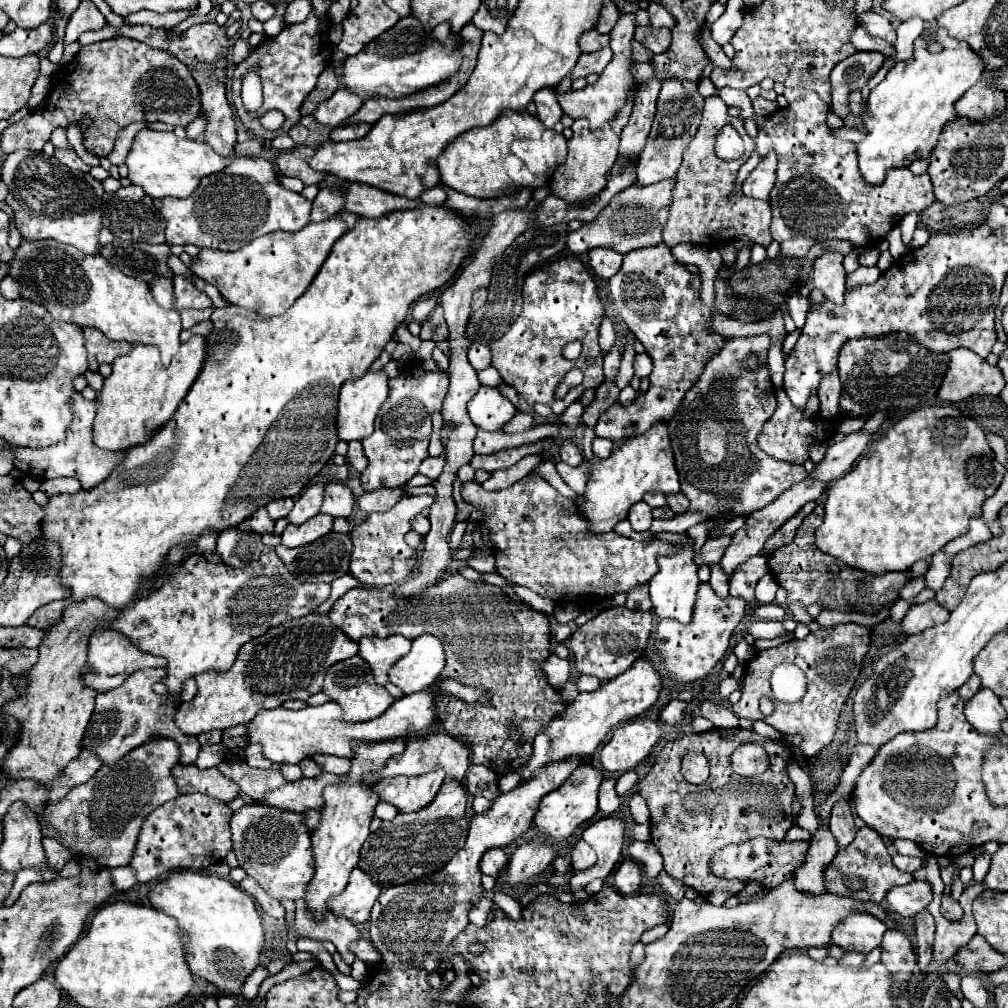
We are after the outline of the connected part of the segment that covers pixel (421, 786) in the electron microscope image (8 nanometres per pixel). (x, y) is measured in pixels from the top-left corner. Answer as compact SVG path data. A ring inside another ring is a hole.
M431 771L421 777L391 777L379 781L373 791L381 801L397 807L399 813L411 813L423 809L433 801L439 787L443 785L443 779L443 771Z

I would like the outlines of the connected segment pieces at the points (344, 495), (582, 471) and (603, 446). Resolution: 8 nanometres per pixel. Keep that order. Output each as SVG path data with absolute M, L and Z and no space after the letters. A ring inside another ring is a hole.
M327 483L325 493L323 493L323 505L319 513L327 513L331 517L349 517L353 509L353 493L347 485L343 483Z
M583 461L579 467L569 467L565 463L557 463L557 471L559 475L565 479L565 483L579 495L583 495L585 491L585 485L591 477L591 467L587 461Z
M595 437L593 439L593 453L599 457L599 459L605 459L611 455L611 449L613 449L613 443L609 439L603 439L603 437Z

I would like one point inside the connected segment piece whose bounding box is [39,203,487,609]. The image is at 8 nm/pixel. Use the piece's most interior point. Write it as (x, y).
(260, 421)

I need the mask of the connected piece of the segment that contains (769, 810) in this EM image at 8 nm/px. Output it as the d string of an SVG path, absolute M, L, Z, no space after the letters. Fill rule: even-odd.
M711 729L707 733L693 733L667 741L659 751L651 771L637 783L637 793L647 801L651 811L651 843L665 861L665 871L699 891L699 895L713 903L723 905L731 895L737 895L745 885L735 879L719 879L711 875L709 859L715 851L745 843L751 837L769 837L783 841L791 823L791 801L795 797L795 785L787 777L787 761L793 751L785 741L773 741L757 735L757 743L769 755L769 767L773 767L773 789L763 781L743 779L731 771L731 753L743 745L755 741L751 731L743 729ZM689 751L699 751L709 759L711 775L703 785L691 785L681 775L681 757Z

